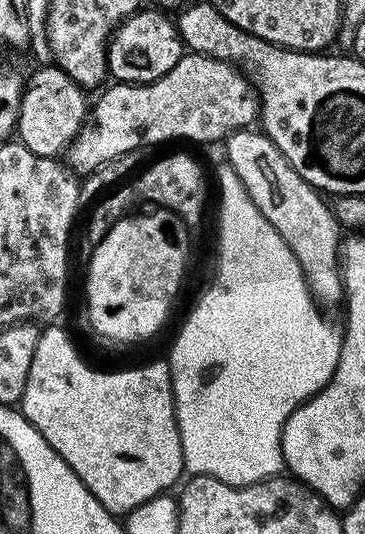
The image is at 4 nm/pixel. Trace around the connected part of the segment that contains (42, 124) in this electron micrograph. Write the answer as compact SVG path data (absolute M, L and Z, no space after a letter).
M59 66L36 68L27 77L16 119L19 143L39 156L59 157L72 143L90 111L85 89L71 80Z

